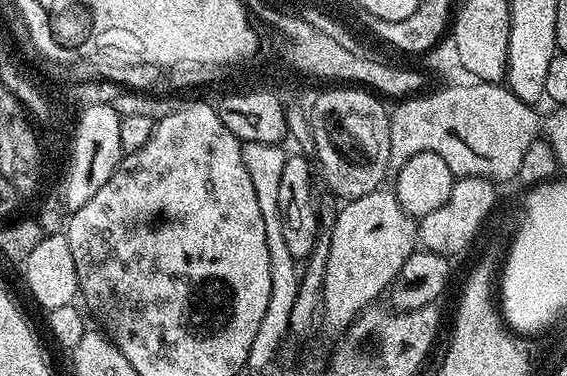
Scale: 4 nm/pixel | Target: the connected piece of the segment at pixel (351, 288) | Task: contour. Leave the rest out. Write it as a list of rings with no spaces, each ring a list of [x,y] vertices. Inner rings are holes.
[[[380,190],[361,194],[361,198],[353,198],[342,205],[343,209],[335,216],[329,235],[331,253],[325,266],[323,279],[323,303],[321,305],[321,324],[334,334],[342,333],[357,316],[366,308],[372,307],[379,295],[386,293],[391,285],[399,279],[401,266],[405,266],[405,258],[409,258],[417,248],[417,220],[401,206],[394,191]]]

